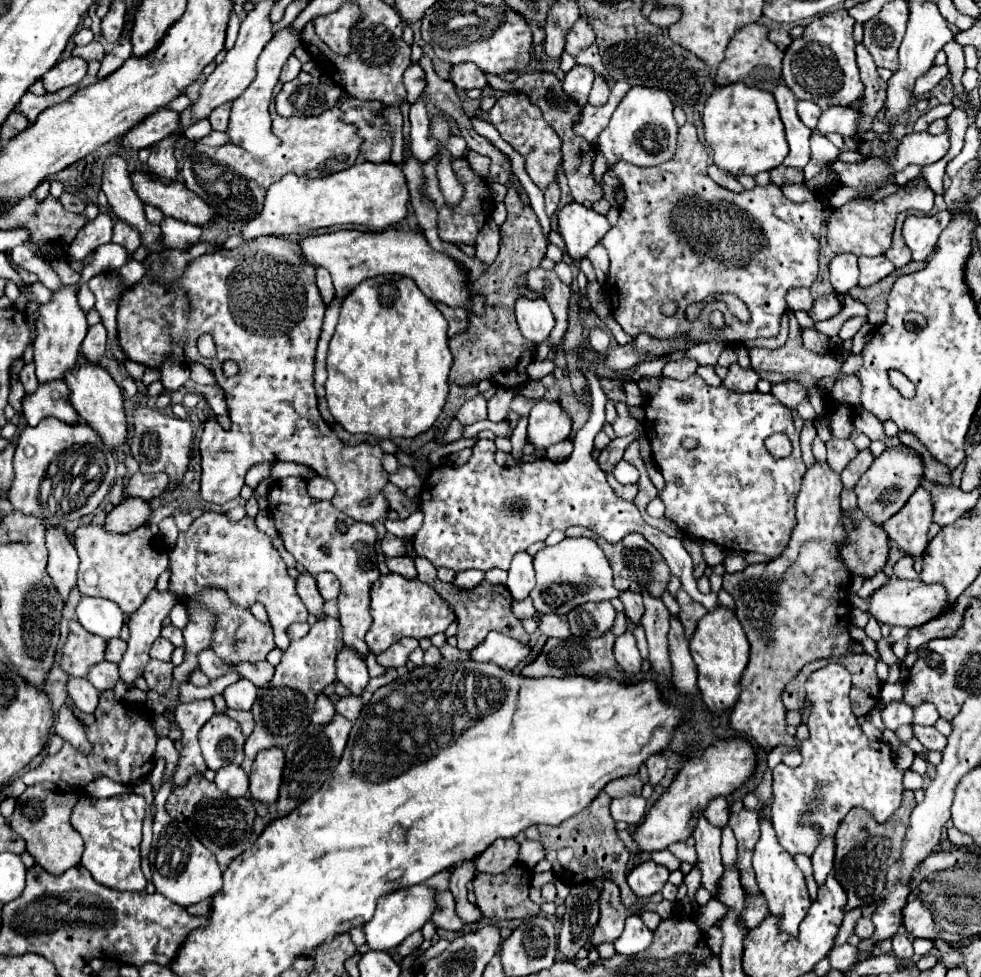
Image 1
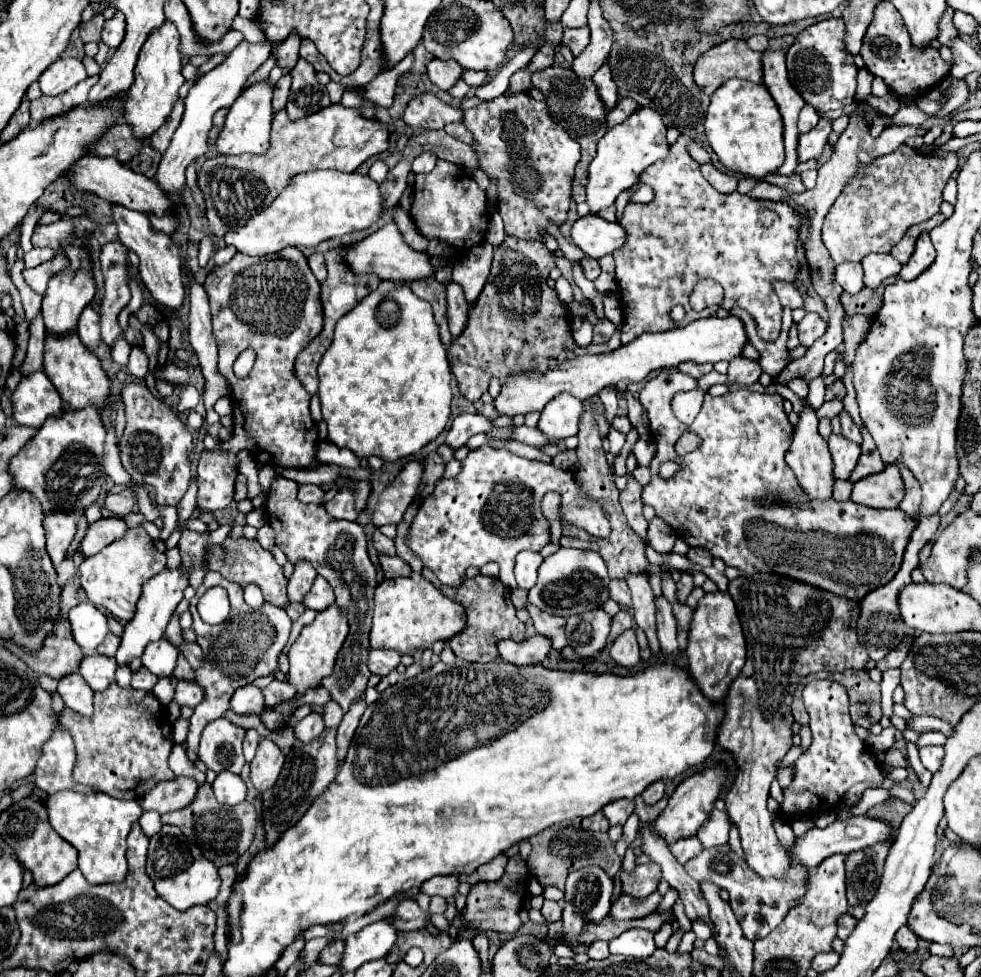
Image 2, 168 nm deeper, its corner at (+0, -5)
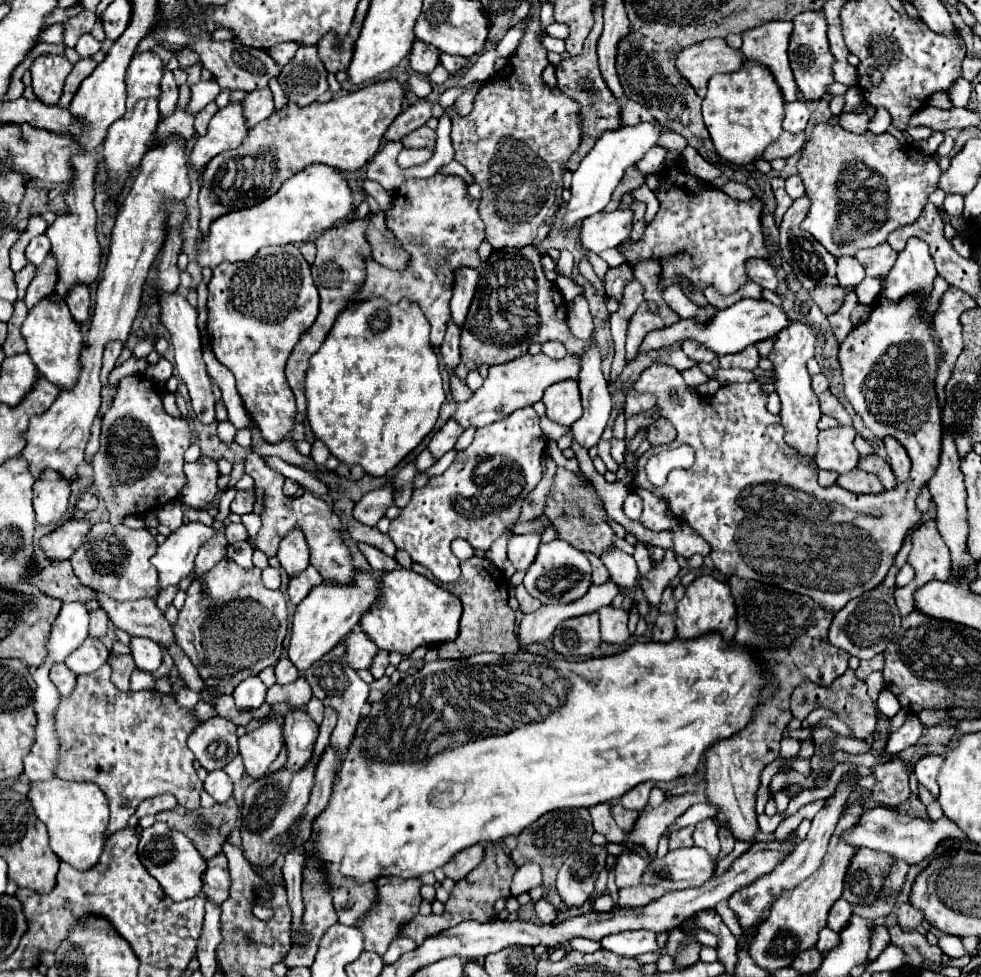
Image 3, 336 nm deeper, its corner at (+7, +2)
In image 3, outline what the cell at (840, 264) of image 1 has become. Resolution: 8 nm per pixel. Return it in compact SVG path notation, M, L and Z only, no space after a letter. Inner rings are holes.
M845 256L845 258L837 260L837 278L839 278L841 286L857 288L863 282L863 278L865 278L865 270L857 262L857 258Z

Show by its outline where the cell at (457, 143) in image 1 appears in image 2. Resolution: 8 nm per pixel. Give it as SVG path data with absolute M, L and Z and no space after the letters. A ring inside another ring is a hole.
M428 151L422 152L412 163L412 173L428 173L428 171L432 171L437 160L438 158L434 154Z

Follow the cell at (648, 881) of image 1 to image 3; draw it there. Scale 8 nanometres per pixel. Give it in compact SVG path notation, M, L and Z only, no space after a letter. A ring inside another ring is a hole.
M633 852L621 854L615 862L615 884L619 888L637 886L645 866L647 866L647 860L643 860L639 854L633 854Z

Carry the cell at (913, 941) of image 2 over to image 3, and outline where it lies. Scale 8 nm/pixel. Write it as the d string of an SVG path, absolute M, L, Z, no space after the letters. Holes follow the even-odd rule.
M903 902L903 904L899 906L899 910L897 910L897 922L899 922L899 926L901 926L903 930L913 930L913 928L917 928L917 926L921 924L921 920L923 920L921 910L915 910L909 902Z

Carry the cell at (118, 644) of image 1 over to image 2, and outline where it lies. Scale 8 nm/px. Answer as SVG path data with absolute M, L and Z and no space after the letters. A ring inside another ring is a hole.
M108 633L108 637L104 639L104 643L96 649L100 655L106 655L106 657L114 657L116 651L120 647L120 637L116 637L114 633Z

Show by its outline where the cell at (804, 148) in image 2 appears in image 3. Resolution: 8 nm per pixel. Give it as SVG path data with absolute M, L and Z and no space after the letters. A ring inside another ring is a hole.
M783 132L777 142L773 142L773 146L767 146L765 148L765 154L761 154L763 160L771 162L775 158L789 158L793 154L797 154L805 144L805 134L803 132L797 132L797 134L791 134L791 132Z

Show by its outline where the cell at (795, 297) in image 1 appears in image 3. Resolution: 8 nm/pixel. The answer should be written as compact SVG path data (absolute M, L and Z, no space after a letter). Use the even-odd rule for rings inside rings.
M749 260L749 266L747 266L747 274L749 274L749 280L757 282L761 288L769 288L769 290L775 290L777 288L777 276L775 276L775 270L771 268L771 264L767 260Z

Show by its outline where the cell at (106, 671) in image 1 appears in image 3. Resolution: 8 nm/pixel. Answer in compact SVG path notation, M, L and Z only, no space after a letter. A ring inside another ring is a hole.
M85 638L85 642L65 658L65 664L75 674L91 674L103 666L109 658L109 650L97 638Z

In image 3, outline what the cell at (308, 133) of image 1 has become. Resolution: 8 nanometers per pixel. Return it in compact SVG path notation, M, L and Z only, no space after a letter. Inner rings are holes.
M389 78L323 104L313 102L301 108L289 102L285 108L275 110L265 122L249 130L237 150L229 150L205 166L199 192L201 234L207 234L215 218L267 200L287 178L309 164L327 164L341 172L363 168L377 154L385 130L401 114L403 98L405 88L401 82Z

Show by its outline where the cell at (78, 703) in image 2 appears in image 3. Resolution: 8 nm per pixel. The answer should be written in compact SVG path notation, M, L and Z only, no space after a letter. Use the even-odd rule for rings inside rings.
M55 664L51 668L51 674L49 676L51 676L51 682L57 686L57 690L59 690L61 696L69 696L73 692L75 682L77 682L77 676L65 664Z

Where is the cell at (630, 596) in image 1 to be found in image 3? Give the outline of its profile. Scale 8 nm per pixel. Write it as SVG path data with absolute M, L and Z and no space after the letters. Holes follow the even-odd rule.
M591 556L591 566L593 566L593 574L591 574L591 582L593 584L603 584L609 580L609 572L607 568L599 562L597 556Z

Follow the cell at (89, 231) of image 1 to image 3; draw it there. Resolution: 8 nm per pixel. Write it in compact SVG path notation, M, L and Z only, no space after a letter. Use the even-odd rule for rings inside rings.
M33 264L25 266L21 272L17 272L17 274L15 274L15 284L17 284L19 300L23 300L23 298L25 298L25 290L27 290L27 286L29 286L29 282L33 280L33 274L35 274L35 266L33 266Z

